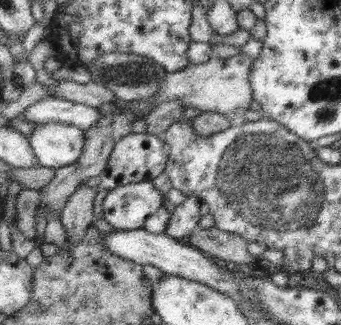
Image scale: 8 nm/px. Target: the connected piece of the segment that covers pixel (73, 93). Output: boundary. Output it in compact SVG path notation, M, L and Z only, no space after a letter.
M63 79L58 81L57 86L50 87L50 94L53 97L64 98L71 102L87 104L92 107L109 104L115 100L116 94L106 86L97 84L92 80L85 84Z

